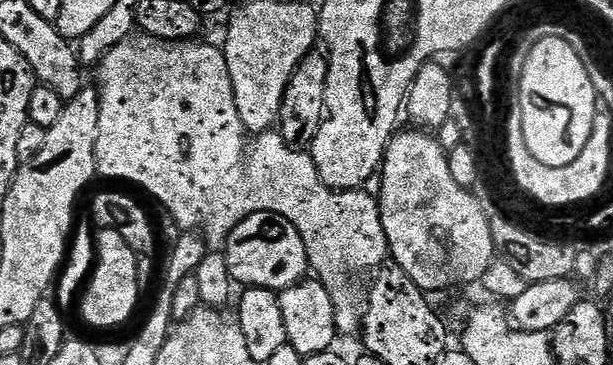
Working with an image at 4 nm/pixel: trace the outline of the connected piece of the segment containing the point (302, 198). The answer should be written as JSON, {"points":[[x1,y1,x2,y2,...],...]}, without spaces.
{"points":[[142,34,136,35,134,38,130,40,126,40,124,44,117,45,116,48,111,50,109,54,105,54,105,58,100,60,97,65,97,71,99,71,99,84,97,83,97,91,99,94,99,109,101,110,101,122,99,123,99,137,97,138,97,146,95,147,95,171,98,173,100,177,104,176,107,180,128,180,131,184,136,184,139,188,144,188,145,191,148,192,149,195,152,196,155,200,160,200,161,203,164,204,165,207,171,211,171,216,176,220,177,223,180,224,181,229,183,230,199,230,195,228,199,228,203,224,203,228,207,232,223,232,224,235,230,235,233,230,237,228,245,220,245,218,252,217,253,214,257,213,277,213,279,217,285,218,286,221,293,222,293,226,296,227,297,232,301,235,301,242,305,242,305,254,307,255,307,263,309,265,310,271,314,273,314,275,318,278,322,284,327,287,331,292,331,297,333,298,333,306,335,307,335,331,338,333,340,337,343,336,351,336,360,331,363,326,363,313,364,309,361,307,361,296,359,300,359,296,357,293,351,289,351,284,347,281,347,276,359,276,362,272,371,272,374,273,376,270,382,269,384,267,385,261,389,256,388,244,386,240,385,227,382,226,382,216,379,213,379,202,376,197,371,196,369,193,364,190,332,190,329,186,325,186,325,182,321,178,321,174,317,170,317,166,313,162,313,158,311,157,310,151,307,150,296,150,294,148,290,148,288,143,283,140,283,137,279,135,278,131,271,130,264,135,260,135,258,137,257,142,259,142,259,148,255,148,251,152,251,156,246,156,243,153,243,136,245,137,245,129,241,122,241,118,238,116,237,112,237,104,234,101,234,92,233,92,233,84,230,82,229,76,229,66,225,62,225,58,223,57,223,49,222,47,216,46,215,48,211,44,199,44,200,42,168,42,165,40,154,40,152,36,144,36]]}

